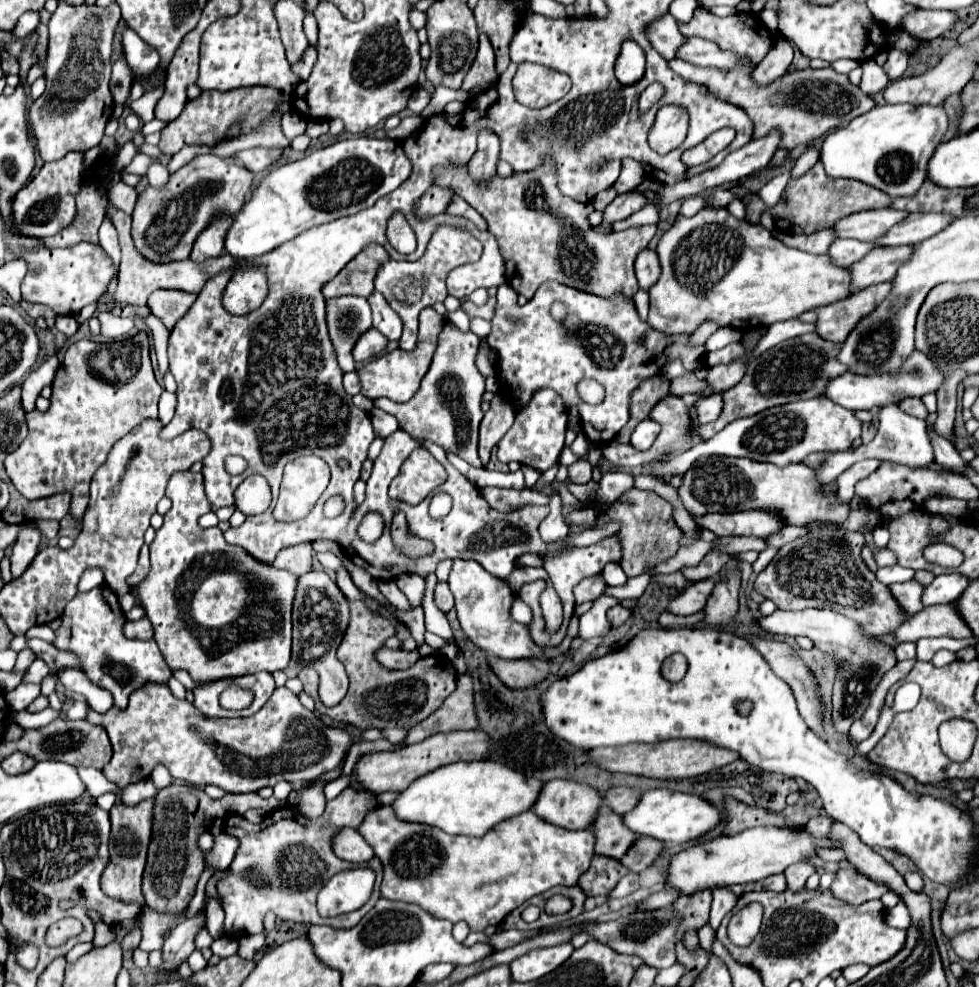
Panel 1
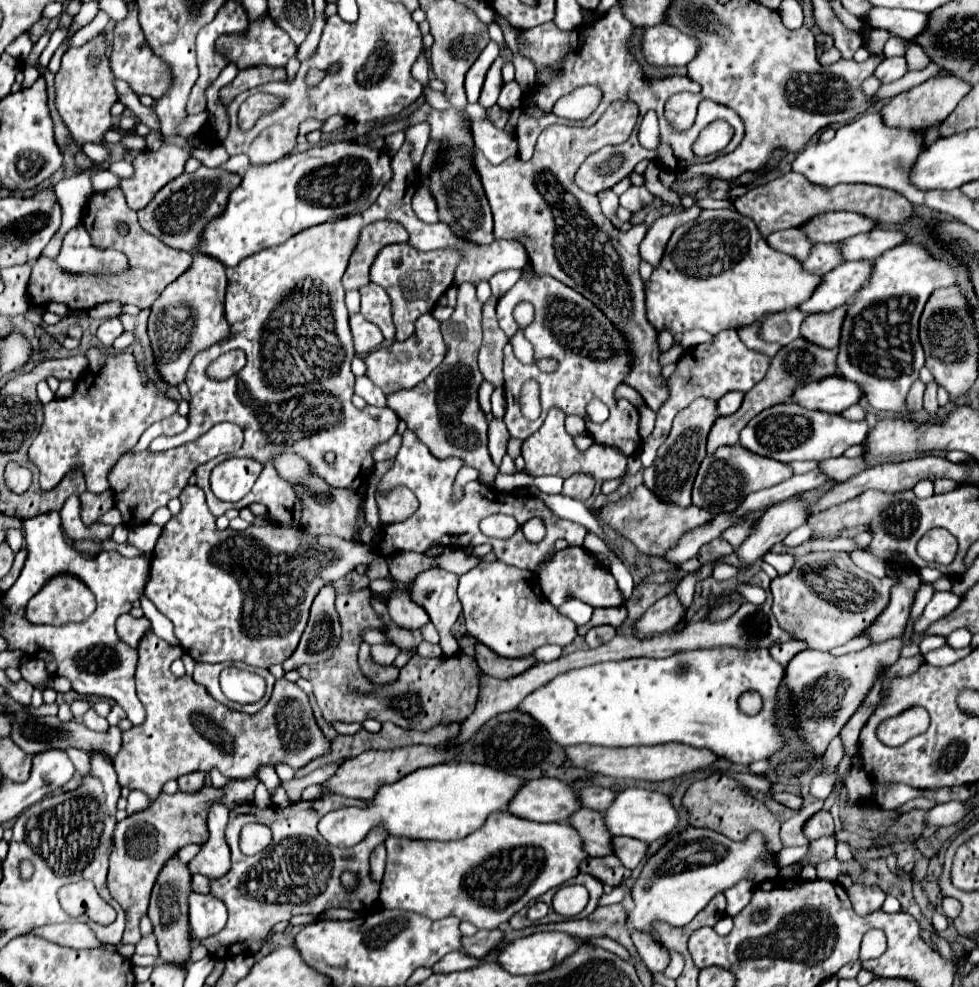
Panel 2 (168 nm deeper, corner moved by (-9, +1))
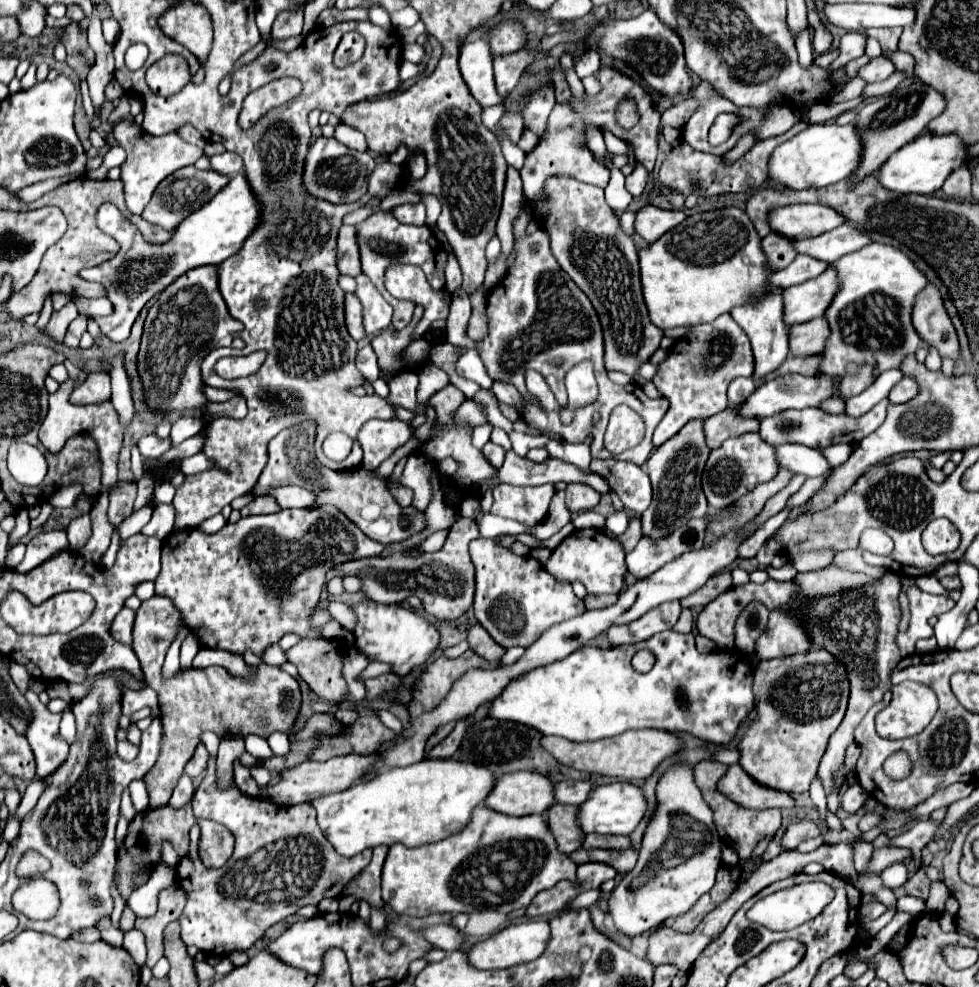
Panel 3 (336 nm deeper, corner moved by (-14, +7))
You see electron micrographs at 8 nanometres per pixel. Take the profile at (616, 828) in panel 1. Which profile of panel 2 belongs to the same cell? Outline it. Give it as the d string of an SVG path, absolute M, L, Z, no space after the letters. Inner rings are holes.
M579 808L569 816L567 824L579 832L583 840L583 850L589 856L611 854L611 836L607 836L607 830L603 828L603 820L599 820L599 812Z

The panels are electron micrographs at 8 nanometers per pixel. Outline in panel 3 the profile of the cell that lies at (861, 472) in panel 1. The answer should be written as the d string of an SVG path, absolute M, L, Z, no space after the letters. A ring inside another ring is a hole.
M782 444L776 448L776 456L778 456L782 468L804 474L808 478L816 478L816 476L822 476L828 470L832 470L830 462L818 450L812 450L808 446Z

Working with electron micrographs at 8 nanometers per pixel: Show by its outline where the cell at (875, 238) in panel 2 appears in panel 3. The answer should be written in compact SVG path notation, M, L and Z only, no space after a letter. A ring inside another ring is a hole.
M842 224L836 230L820 234L816 238L794 240L794 248L800 254L808 254L812 258L818 258L830 264L836 262L836 258L842 258L844 254L852 254L868 244L872 244L872 238L860 232L852 224Z

